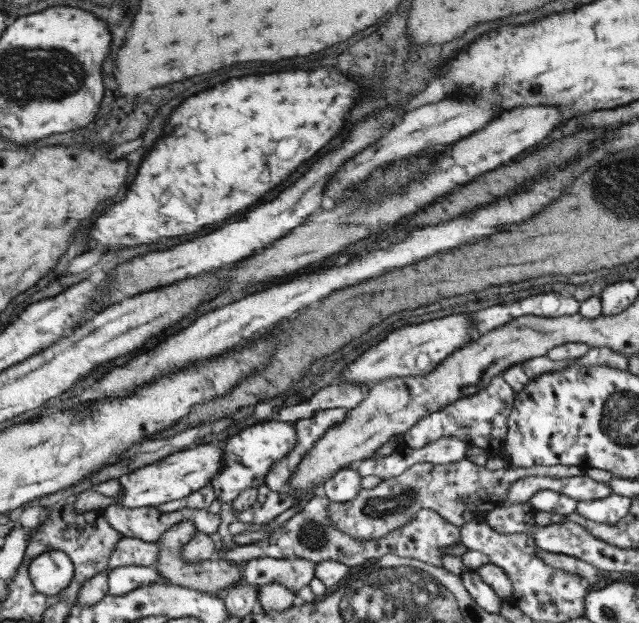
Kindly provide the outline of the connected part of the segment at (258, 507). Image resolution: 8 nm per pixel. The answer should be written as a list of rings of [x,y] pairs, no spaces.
[[[264,483],[257,486],[256,492],[255,501],[246,510],[239,510],[238,512],[231,510],[238,522],[264,525],[297,502],[287,494],[268,490]]]

